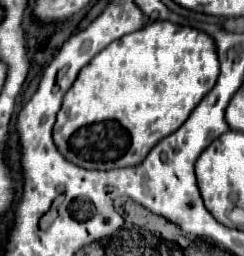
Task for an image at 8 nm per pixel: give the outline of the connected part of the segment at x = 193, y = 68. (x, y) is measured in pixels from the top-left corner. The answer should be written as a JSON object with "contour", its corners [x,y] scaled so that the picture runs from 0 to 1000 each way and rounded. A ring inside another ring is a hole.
{"contour":[[[676,78],[619,86],[561,125],[455,164],[324,281],[316,313],[258,383],[217,547],[242,594],[332,656],[463,664],[561,648],[660,539],[717,516],[775,461],[824,383],[881,336],[889,305],[898,227],[881,164],[857,133]]]}

